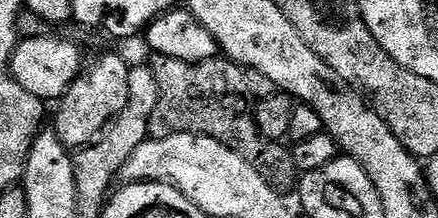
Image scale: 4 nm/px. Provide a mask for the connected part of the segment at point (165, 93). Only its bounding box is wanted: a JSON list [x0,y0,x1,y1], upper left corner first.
[148,55,297,192]

